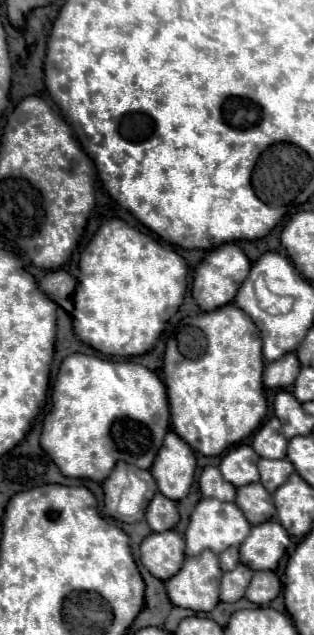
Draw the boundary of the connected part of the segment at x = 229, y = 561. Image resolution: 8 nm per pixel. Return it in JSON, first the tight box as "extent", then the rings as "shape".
{"extent":[219,548,239,572],"shape":[[[237,548],[225,550],[225,552],[219,554],[219,560],[221,560],[221,570],[223,570],[223,572],[233,570],[233,568],[239,564],[239,550],[237,550]]]}

